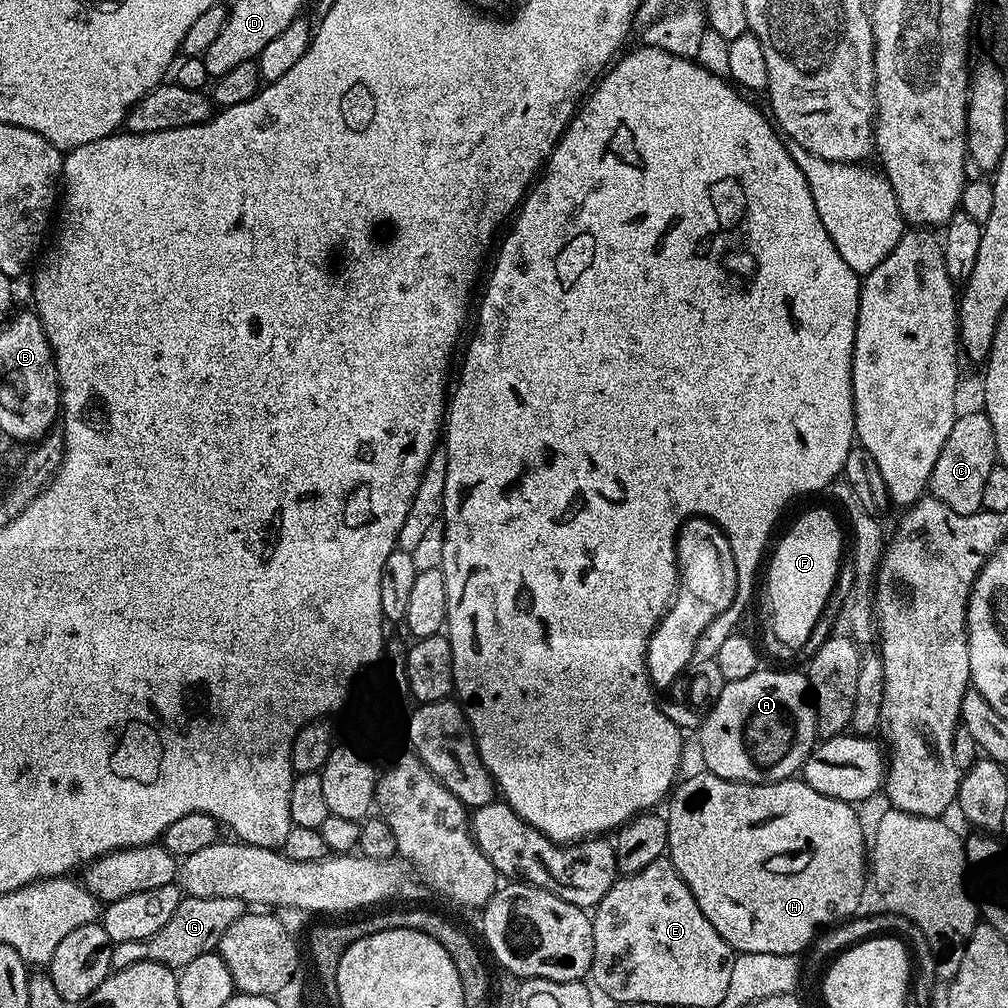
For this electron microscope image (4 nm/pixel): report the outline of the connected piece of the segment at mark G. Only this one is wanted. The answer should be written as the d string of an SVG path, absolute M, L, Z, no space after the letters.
M184 898L181 899L178 910L174 910L174 914L170 918L170 922L166 922L166 926L162 926L162 930L158 930L158 934L154 934L149 940L139 940L138 942L122 942L121 944L112 945L112 968L125 968L127 964L137 964L143 960L150 962L158 962L166 965L167 968L179 970L186 966L186 962L194 962L194 958L198 958L198 954L206 954L207 952L217 951L220 947L220 939L222 934L226 934L229 926L238 922L238 918L244 915L246 905L244 901L238 898Z

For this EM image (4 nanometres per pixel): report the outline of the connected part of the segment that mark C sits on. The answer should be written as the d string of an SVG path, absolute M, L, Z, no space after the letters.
M983 410L976 412L961 411L957 415L954 426L950 430L950 438L946 438L946 446L938 454L938 462L934 462L934 470L928 479L928 492L938 502L950 506L954 514L974 514L982 509L982 489L986 486L986 477L990 470L997 467L996 443L990 426L990 418Z

